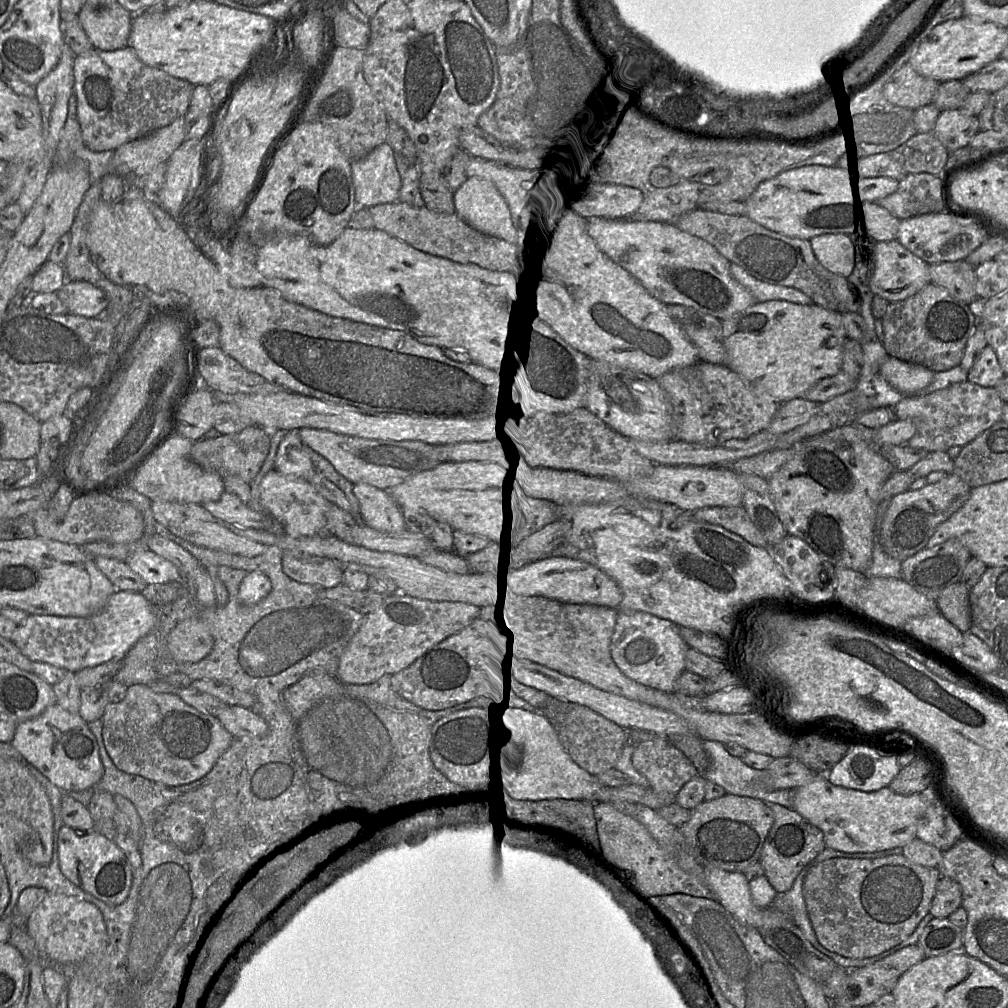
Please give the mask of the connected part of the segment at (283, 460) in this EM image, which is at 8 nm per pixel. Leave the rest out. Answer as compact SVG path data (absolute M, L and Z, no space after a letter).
M299 430L287 431L278 447L273 470L286 476L307 479L315 470L307 448L300 438Z

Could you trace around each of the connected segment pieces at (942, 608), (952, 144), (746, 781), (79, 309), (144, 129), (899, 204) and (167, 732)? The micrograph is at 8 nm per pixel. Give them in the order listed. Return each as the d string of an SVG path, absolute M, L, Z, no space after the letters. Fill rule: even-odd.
M961 582L946 587L935 600L939 612L962 633L972 627L970 590Z
M963 109L941 111L933 130L949 151L969 145L979 131L978 116L967 114Z
M703 741L709 766L701 775L725 790L725 794L745 796L792 808L794 790L766 790L762 787L762 771L748 767L741 758L731 756L724 744Z
M67 280L55 292L67 310L67 314L95 318L104 314L108 306L105 292L87 281Z
M128 45L114 51L92 48L76 56L73 74L73 93L76 97L77 118L82 140L88 149L97 152L115 151L120 146L165 127L178 117L186 115L195 87L186 80L146 65Z
M942 171L940 175L907 174L900 180L897 191L880 200L881 204L901 220L942 212L945 209L946 172Z
M145 684L128 686L122 701L107 704L101 720L104 745L115 766L166 786L201 779L234 739L216 717L198 711L176 694L156 693Z

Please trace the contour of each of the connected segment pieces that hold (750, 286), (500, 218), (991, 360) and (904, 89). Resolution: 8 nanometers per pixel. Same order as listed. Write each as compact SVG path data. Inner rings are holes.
M730 263L730 270L733 277L749 291L756 302L780 300L801 305L813 304L811 299L803 292L795 288L758 280L735 263Z
M477 177L469 178L453 192L453 201L455 213L472 228L487 236L516 244L516 231L508 204L492 182Z
M988 345L981 351L968 371L967 381L983 387L994 388L1004 376L1005 373L994 349Z
M905 64L885 84L884 95L894 105L916 110L932 103L939 84L920 75L911 64Z

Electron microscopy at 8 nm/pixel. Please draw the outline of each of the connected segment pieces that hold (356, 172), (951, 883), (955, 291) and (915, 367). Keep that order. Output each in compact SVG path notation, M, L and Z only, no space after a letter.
M388 143L351 162L351 175L357 206L370 207L398 201L401 178L394 151Z
M941 876L937 882L929 914L936 918L947 918L962 903L962 888L955 880Z
M957 260L932 264L929 271L931 282L945 288L956 299L968 305L976 305L975 266L965 260Z
M887 356L879 372L892 388L906 395L916 394L927 387L935 375L927 367L891 356Z

